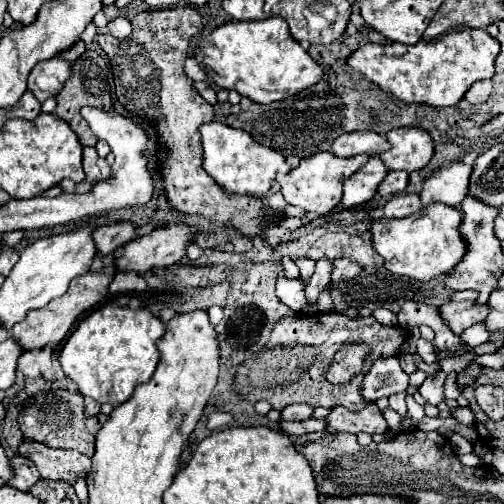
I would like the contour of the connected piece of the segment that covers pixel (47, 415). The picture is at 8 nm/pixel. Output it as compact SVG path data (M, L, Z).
M54 389L54 391L42 391L36 393L32 397L32 405L24 407L20 417L18 417L18 425L20 431L26 439L44 443L48 447L56 447L56 449L76 449L80 453L84 453L86 457L94 455L94 439L102 425L106 423L106 415L98 415L92 419L84 417L84 397L80 393L72 393L66 389Z

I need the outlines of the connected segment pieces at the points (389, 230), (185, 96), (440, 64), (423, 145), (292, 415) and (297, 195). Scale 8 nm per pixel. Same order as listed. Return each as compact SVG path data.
M444 203L424 207L424 211L404 219L376 219L370 227L372 245L384 259L384 267L394 275L412 277L418 281L430 281L432 277L452 271L452 267L464 257L466 243L458 233L462 213Z
M176 7L162 11L144 11L130 19L132 33L124 39L112 35L98 35L100 49L108 55L116 95L122 107L136 119L152 123L158 131L158 139L168 147L162 151L164 165L160 169L166 195L180 213L204 215L218 223L232 225L246 237L258 237L260 225L272 225L282 221L282 215L268 211L258 197L232 195L224 191L202 167L202 139L198 127L214 119L214 107L206 103L194 89L192 79L184 73L184 61L190 51L190 43L202 31L202 17L192 7Z
M460 27L434 41L422 39L416 45L366 43L348 57L348 65L360 71L368 81L378 85L382 91L392 93L396 99L404 103L452 107L464 97L472 83L480 79L492 79L494 59L498 53L500 43L492 39L484 29Z
M400 127L386 133L390 149L382 153L382 161L390 171L414 171L428 165L434 155L434 141L426 129Z
M298 403L298 405L288 405L286 409L282 409L282 419L304 421L304 419L310 419L312 413L314 413L314 409L308 403Z
M330 151L316 153L308 159L302 159L296 169L292 169L288 175L278 175L278 183L282 187L282 195L290 205L298 205L306 211L314 211L318 215L328 215L334 211L334 207L342 199L342 185L344 179L354 175L362 165L366 165L368 155L358 155L358 157L336 157Z

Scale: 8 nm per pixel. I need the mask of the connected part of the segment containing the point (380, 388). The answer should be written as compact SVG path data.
M384 357L374 361L370 371L364 375L362 397L368 403L374 403L382 397L406 391L408 375L402 371L398 357Z

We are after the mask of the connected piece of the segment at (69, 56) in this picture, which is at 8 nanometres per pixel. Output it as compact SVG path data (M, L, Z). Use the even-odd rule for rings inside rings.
M78 41L74 47L70 47L68 51L64 51L64 53L60 53L58 57L60 59L66 59L66 61L70 61L70 63L74 63L82 53L84 53L84 49L86 49L86 45L84 45L84 41Z

